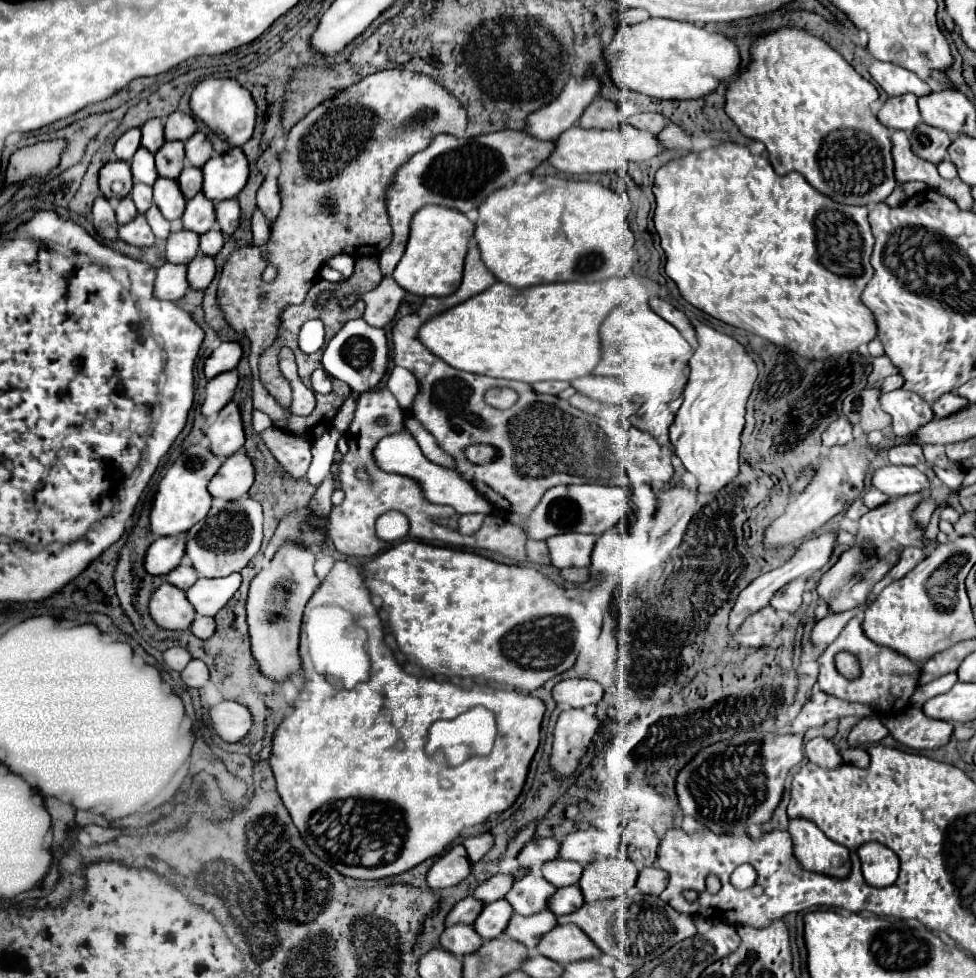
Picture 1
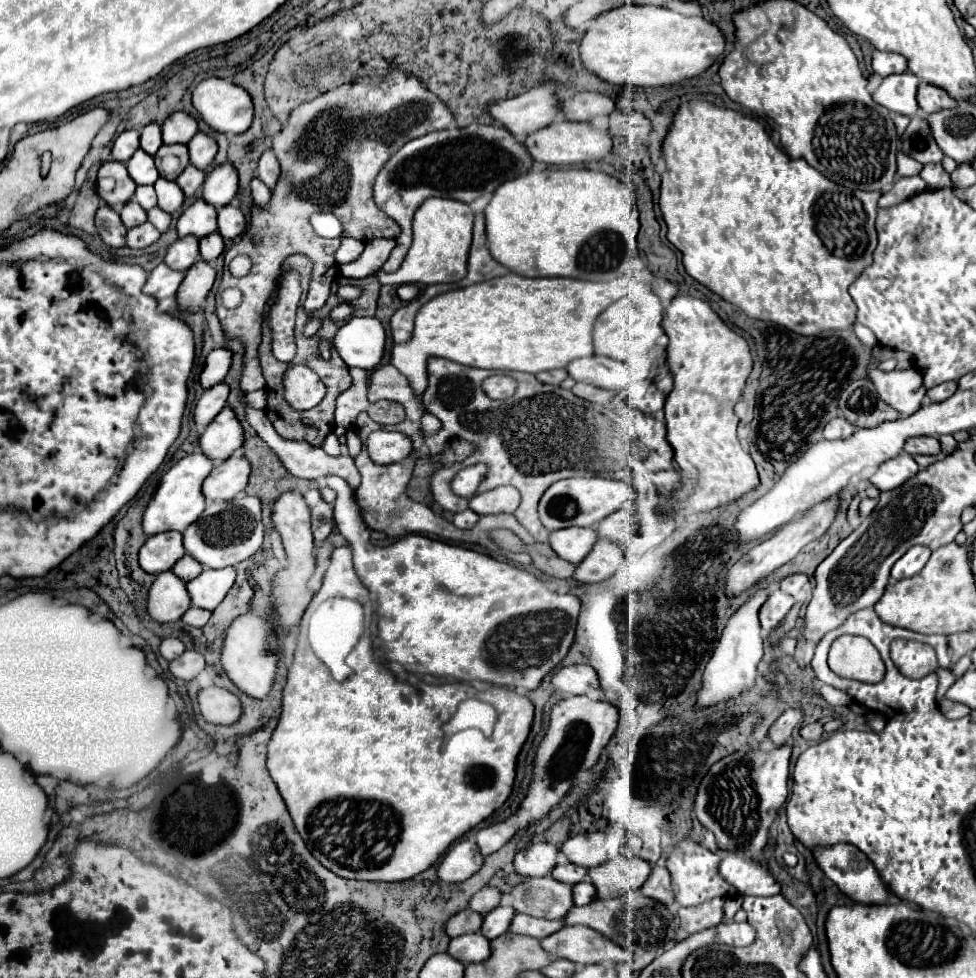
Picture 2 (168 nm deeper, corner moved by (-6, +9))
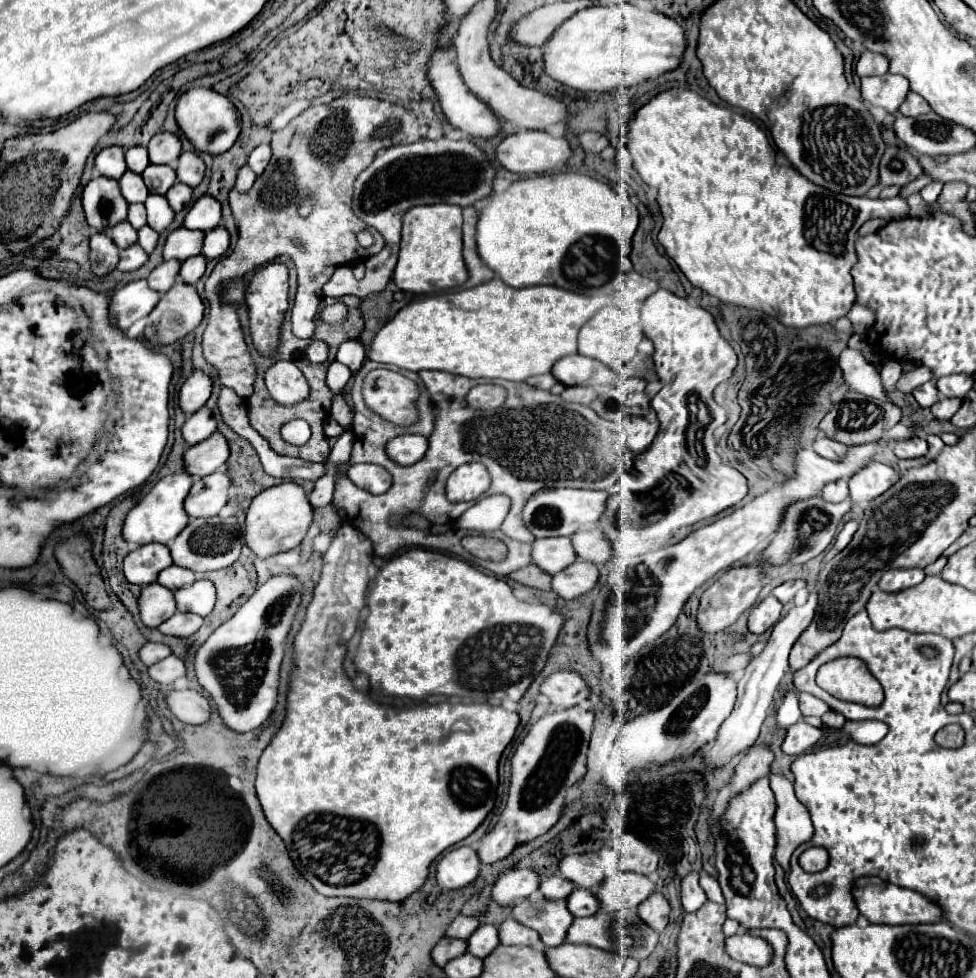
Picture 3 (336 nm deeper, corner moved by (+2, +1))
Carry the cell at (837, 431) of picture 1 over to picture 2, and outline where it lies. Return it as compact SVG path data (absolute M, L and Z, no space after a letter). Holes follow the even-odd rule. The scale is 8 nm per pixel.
M839 416L839 418L833 418L833 420L825 426L823 436L825 436L827 440L841 440L841 438L849 438L853 432L855 432L855 426L851 426L843 416Z

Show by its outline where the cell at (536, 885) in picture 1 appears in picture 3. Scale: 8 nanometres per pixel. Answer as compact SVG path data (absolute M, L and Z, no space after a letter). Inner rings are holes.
M541 894L515 904L511 908L511 916L523 926L537 930L545 946L559 946L573 922L573 916L569 914L565 902L551 902Z

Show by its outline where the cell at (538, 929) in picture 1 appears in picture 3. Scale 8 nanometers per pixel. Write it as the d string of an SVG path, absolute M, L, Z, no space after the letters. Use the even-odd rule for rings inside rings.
M505 920L499 926L499 940L501 940L501 944L543 948L543 944L539 942L539 934L535 934L535 930L519 924L517 920Z

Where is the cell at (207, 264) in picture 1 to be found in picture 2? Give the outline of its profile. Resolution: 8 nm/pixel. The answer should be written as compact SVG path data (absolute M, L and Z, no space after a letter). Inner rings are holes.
M197 260L187 272L177 290L177 308L187 312L199 312L205 306L207 294L215 282L215 268L207 262Z

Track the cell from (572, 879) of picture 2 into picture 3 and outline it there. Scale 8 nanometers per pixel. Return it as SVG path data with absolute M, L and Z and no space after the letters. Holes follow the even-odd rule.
M549 876L541 882L541 894L545 898L551 898L551 900L565 900L571 892L573 892L573 884L567 882L567 878L563 876Z

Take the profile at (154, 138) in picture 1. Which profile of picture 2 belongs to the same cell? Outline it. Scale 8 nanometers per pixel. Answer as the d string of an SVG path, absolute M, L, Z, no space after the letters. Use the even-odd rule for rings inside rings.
M145 126L141 130L141 138L139 138L139 148L151 156L157 154L159 146L161 146L161 128L159 126Z

